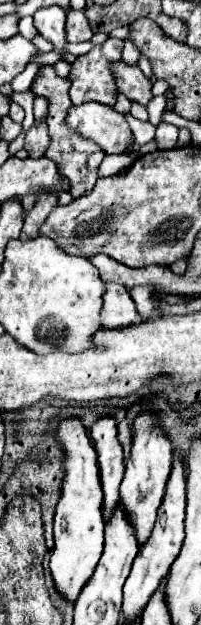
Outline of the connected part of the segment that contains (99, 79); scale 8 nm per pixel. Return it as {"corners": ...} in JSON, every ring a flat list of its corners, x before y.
{"corners":[[109,39,103,45,93,47,89,53,77,57,69,73,69,97,73,105,81,105,87,101,115,105,117,85,109,71,109,61,121,59,121,51,123,41]]}

